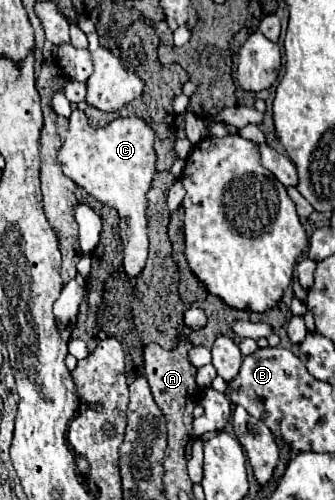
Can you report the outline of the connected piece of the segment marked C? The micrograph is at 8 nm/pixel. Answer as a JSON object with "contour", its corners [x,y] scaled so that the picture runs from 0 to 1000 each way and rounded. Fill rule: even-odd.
{"contour":[[[221,218],[197,282],[173,302],[173,322],[203,358],[269,386],[299,406],[346,418],[358,430],[358,482],[370,498],[370,542],[412,554],[442,514],[442,442],[436,442],[436,386],[466,350],[460,262],[418,234],[352,234],[316,254],[281,258],[251,222]]]}

